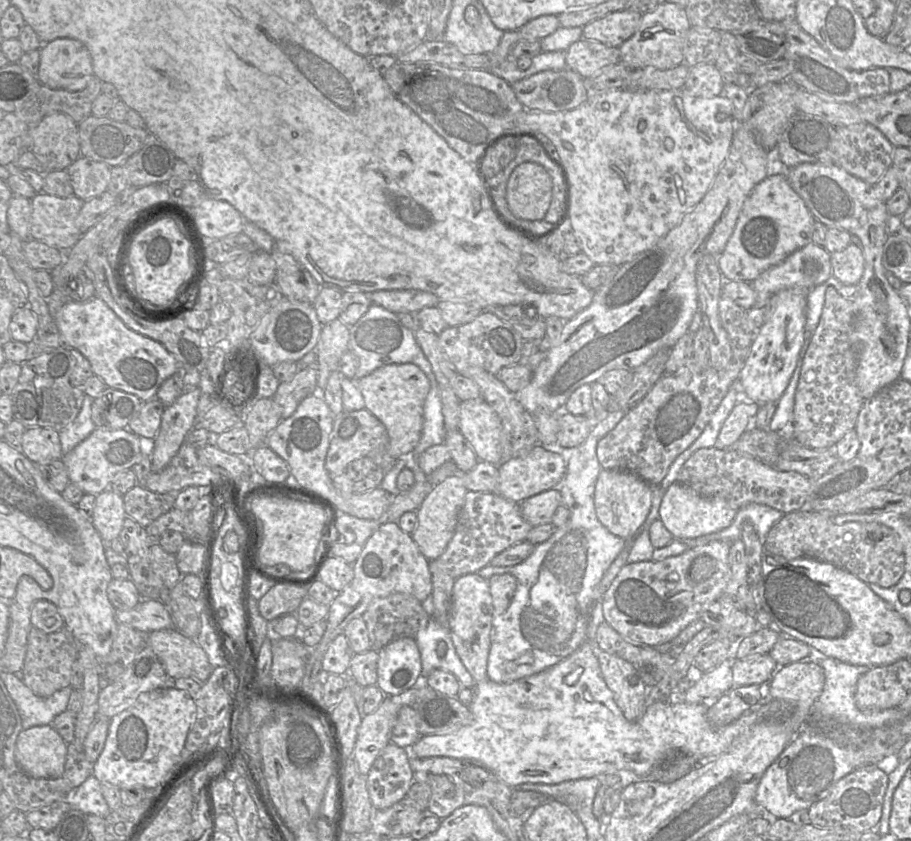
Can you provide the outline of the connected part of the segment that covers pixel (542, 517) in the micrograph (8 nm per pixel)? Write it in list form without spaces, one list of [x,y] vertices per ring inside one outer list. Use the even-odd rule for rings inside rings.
[[[550,489],[519,503],[523,518],[532,526],[549,524],[557,508],[562,505],[558,489]]]

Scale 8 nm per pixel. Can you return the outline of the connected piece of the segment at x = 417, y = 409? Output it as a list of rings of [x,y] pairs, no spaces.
[[[412,363],[382,366],[371,374],[359,379],[356,386],[360,390],[365,409],[375,416],[385,427],[388,435],[387,452],[395,460],[408,458],[418,445],[423,429],[423,407],[430,391],[430,382],[425,373]]]

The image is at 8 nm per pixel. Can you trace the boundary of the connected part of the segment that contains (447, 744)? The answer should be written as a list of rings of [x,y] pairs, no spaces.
[[[473,573],[473,574],[466,574],[463,575],[457,579],[455,579],[455,583],[453,586],[453,590],[452,590],[452,599],[451,599],[451,609],[450,609],[450,613],[449,613],[449,622],[448,622],[448,628],[449,631],[451,633],[451,637],[452,637],[452,641],[454,644],[454,647],[456,649],[456,652],[461,660],[461,662],[463,663],[463,665],[465,666],[465,668],[467,669],[467,671],[470,673],[470,675],[472,676],[473,680],[474,680],[474,686],[473,686],[473,698],[472,701],[470,703],[470,705],[468,706],[471,715],[472,715],[472,722],[466,726],[461,727],[459,730],[457,730],[456,732],[453,733],[449,733],[449,734],[445,734],[445,735],[426,735],[426,736],[421,736],[412,746],[410,747],[406,747],[404,748],[405,750],[407,750],[408,752],[408,758],[409,758],[409,753],[412,753],[413,756],[416,756],[418,758],[428,758],[428,757],[450,757],[450,758],[455,758],[455,759],[462,759],[462,760],[471,760],[471,761],[475,761],[478,762],[480,764],[482,764],[483,766],[485,766],[486,768],[488,768],[489,770],[491,770],[494,774],[496,774],[503,782],[505,782],[507,785],[509,785],[512,788],[516,788],[517,786],[521,785],[521,784],[525,784],[525,783],[530,783],[530,784],[549,784],[549,785],[553,785],[553,784],[559,784],[562,782],[566,782],[566,781],[571,781],[571,780],[578,780],[578,779],[584,779],[584,778],[591,778],[591,777],[596,777],[596,778],[602,778],[603,776],[607,775],[607,774],[612,774],[612,773],[617,773],[620,770],[630,770],[632,772],[634,772],[635,774],[639,775],[642,778],[645,778],[649,775],[652,767],[654,766],[654,764],[663,757],[663,755],[668,752],[669,750],[679,750],[681,752],[684,752],[688,755],[693,756],[697,763],[703,763],[706,760],[711,760],[713,758],[716,758],[717,756],[723,754],[724,752],[728,751],[730,748],[732,748],[737,742],[739,742],[742,739],[742,736],[749,731],[755,724],[767,720],[767,719],[779,719],[779,720],[785,720],[787,718],[789,718],[790,716],[792,716],[795,713],[795,708],[788,703],[785,703],[783,701],[780,700],[767,700],[767,701],[762,701],[759,705],[753,707],[752,709],[746,711],[742,716],[740,716],[738,719],[736,719],[735,721],[725,725],[725,726],[713,726],[708,718],[707,718],[707,710],[708,710],[708,705],[704,704],[704,703],[683,703],[683,702],[655,702],[655,703],[651,703],[649,704],[643,715],[636,721],[628,721],[624,715],[622,714],[621,710],[619,709],[619,707],[616,705],[614,699],[613,699],[613,695],[612,692],[609,690],[609,688],[607,687],[604,678],[602,676],[602,672],[600,669],[600,665],[597,659],[597,649],[595,644],[589,640],[586,639],[572,654],[570,654],[569,656],[567,656],[566,658],[564,658],[563,660],[561,660],[559,663],[543,670],[540,673],[522,678],[520,680],[514,681],[512,683],[508,683],[508,684],[498,684],[495,683],[493,681],[491,681],[487,675],[487,665],[488,665],[488,657],[489,657],[489,652],[490,652],[490,647],[491,647],[491,632],[492,632],[492,620],[493,620],[493,605],[492,605],[492,597],[491,597],[491,593],[490,593],[490,589],[489,589],[489,584],[488,584],[488,580],[482,578],[481,576],[479,576],[477,573]]]

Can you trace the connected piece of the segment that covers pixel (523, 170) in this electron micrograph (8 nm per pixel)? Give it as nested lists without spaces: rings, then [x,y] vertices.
[[[524,162],[511,173],[506,200],[511,213],[523,220],[542,220],[551,203],[553,183],[546,169]]]

